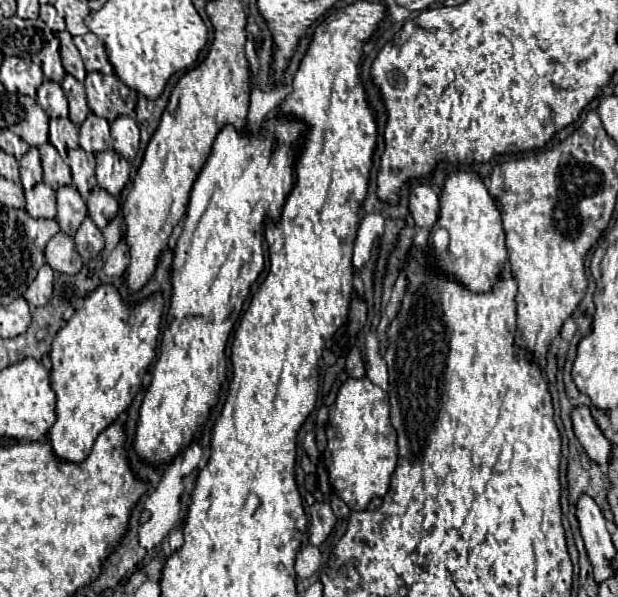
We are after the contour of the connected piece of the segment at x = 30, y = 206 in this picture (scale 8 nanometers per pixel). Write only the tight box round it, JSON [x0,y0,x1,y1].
[26,184,56,218]

